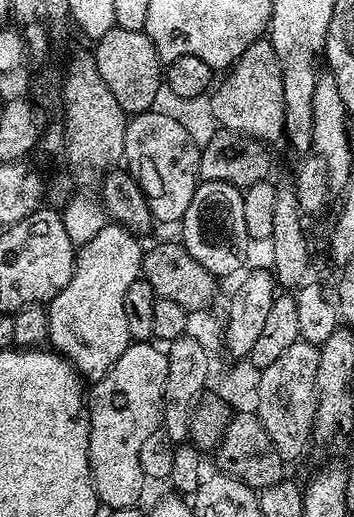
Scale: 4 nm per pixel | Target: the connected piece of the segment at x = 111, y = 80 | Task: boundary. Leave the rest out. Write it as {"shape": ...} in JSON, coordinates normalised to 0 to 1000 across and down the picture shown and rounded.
{"shape":[[[319,52],[277,72],[266,85],[263,106],[285,143],[285,159],[308,166],[319,190],[331,190],[331,205],[342,205],[342,213],[362,221],[429,215],[441,207],[449,170],[455,178],[466,162],[466,124],[449,114],[415,64]]]}

